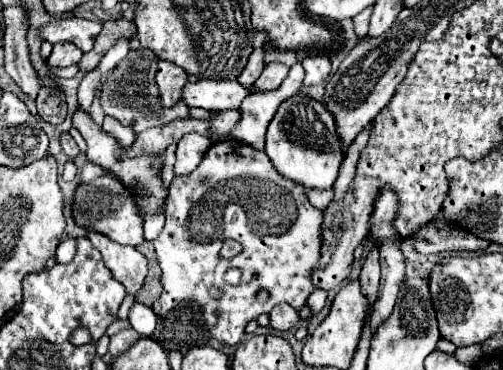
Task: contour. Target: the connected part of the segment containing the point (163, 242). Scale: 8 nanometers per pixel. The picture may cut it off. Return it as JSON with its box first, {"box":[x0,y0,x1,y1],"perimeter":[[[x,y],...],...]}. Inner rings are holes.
{"box":[152,139,322,345],"perimeter":[[[224,139],[206,151],[204,159],[192,173],[172,179],[166,197],[166,225],[162,235],[154,241],[154,249],[162,269],[160,283],[164,287],[162,295],[152,305],[154,313],[164,317],[172,309],[188,301],[196,301],[206,333],[224,345],[238,345],[242,343],[246,325],[252,319],[262,313],[270,313],[280,303],[302,309],[310,293],[316,289],[312,283],[312,273],[318,267],[322,249],[322,211],[310,205],[302,185],[278,175],[264,151],[256,151],[254,147],[236,139]],[[226,239],[236,239],[242,245],[242,251],[232,259],[218,259]],[[228,267],[242,269],[240,285],[232,287],[224,283],[224,273]],[[212,287],[220,289],[218,299],[210,295]],[[258,287],[270,291],[270,299],[264,305],[258,305],[256,301]]]}

